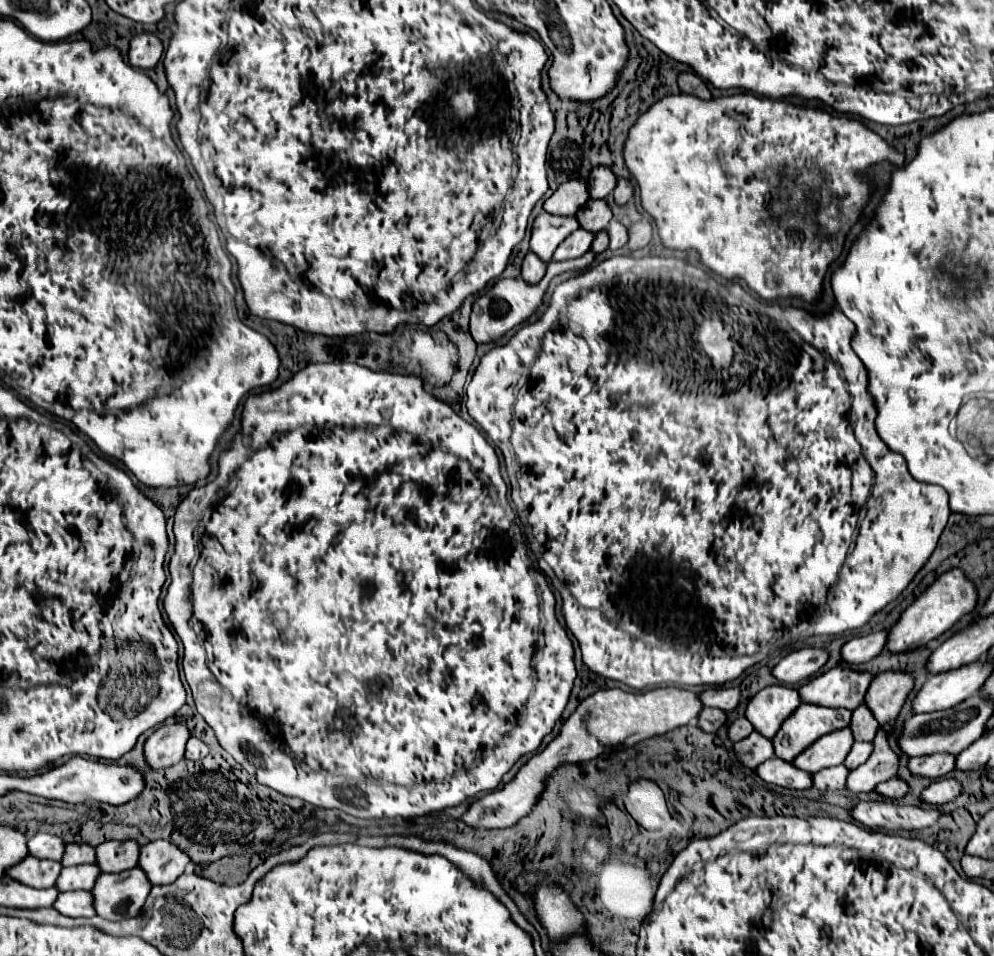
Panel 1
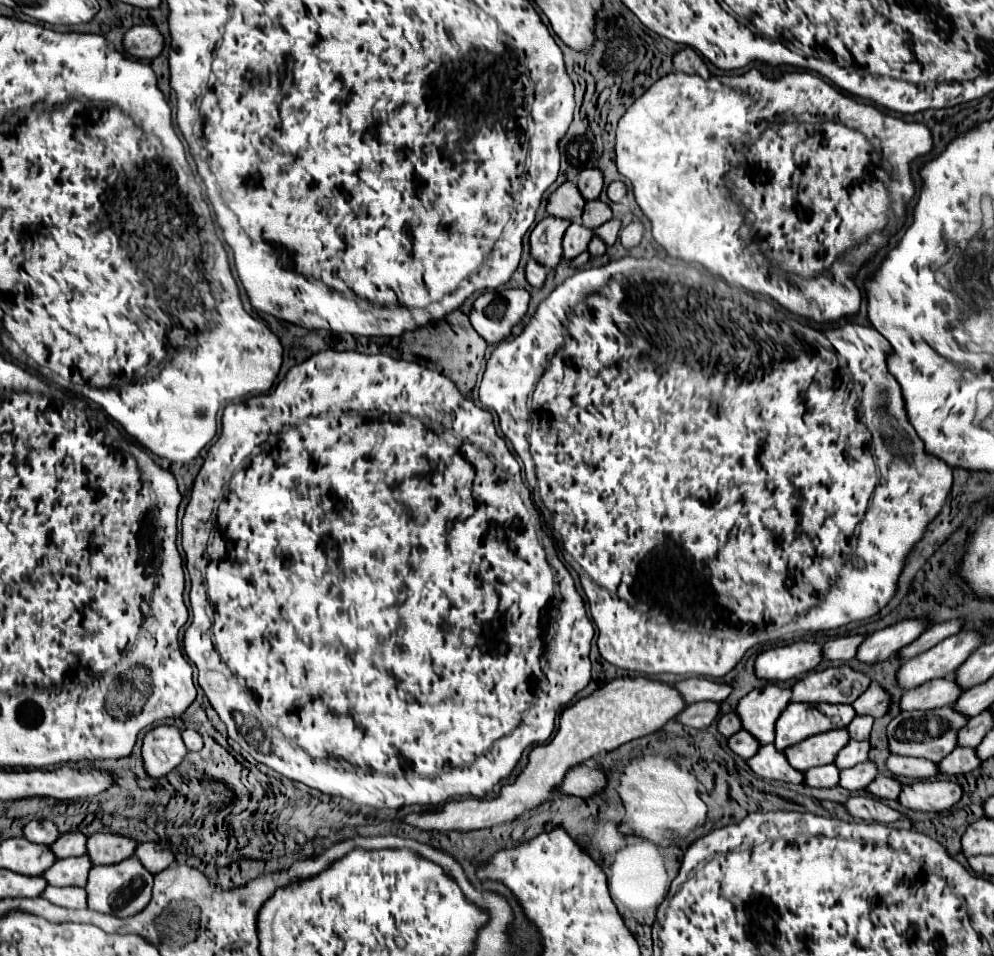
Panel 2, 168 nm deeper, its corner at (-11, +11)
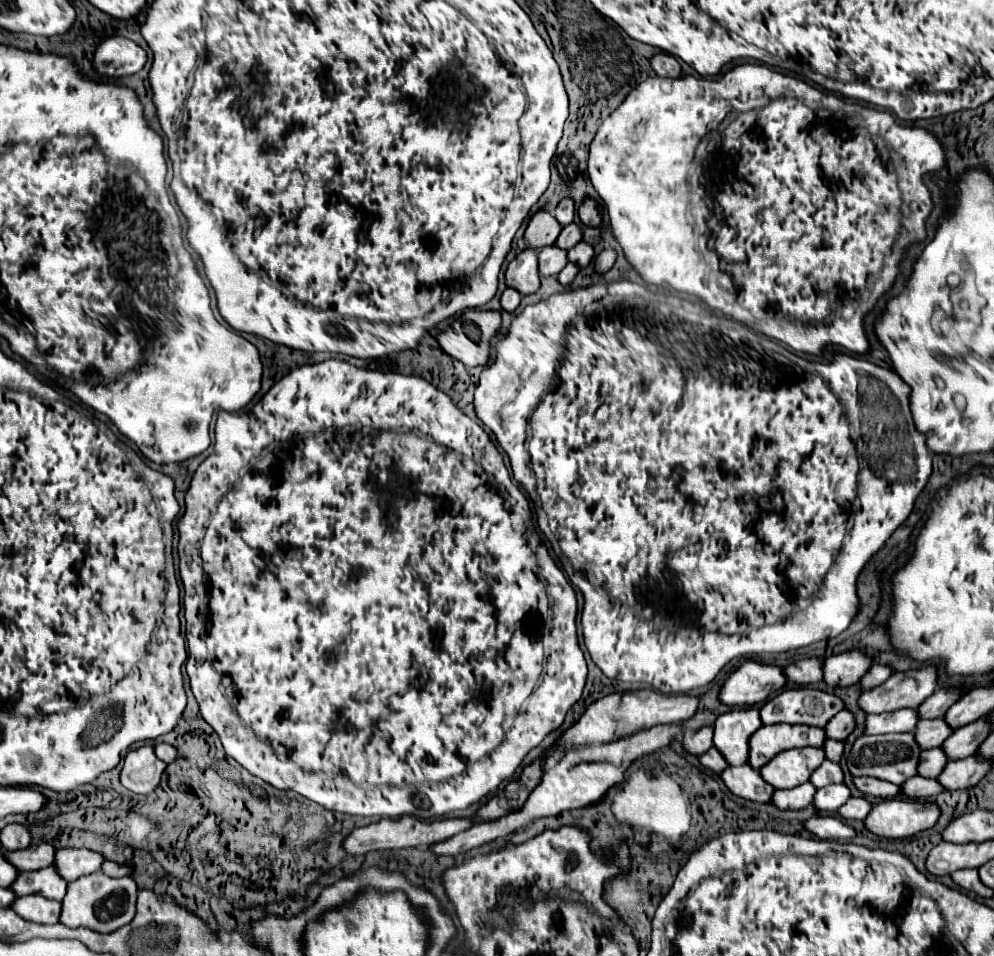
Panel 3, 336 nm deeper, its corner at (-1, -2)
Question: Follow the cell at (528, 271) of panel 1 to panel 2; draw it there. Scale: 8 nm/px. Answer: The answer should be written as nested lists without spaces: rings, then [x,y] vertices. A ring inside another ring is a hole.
[[[529,260],[527,262],[527,272],[525,272],[525,276],[527,276],[527,282],[533,286],[533,288],[541,288],[543,286],[543,282],[545,282],[545,278],[547,278],[547,274],[549,274],[549,270],[543,266],[543,264],[539,264],[537,260]]]

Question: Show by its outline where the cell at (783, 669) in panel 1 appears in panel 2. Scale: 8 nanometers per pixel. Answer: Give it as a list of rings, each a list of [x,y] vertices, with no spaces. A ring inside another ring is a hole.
[[[795,642],[765,650],[755,660],[755,674],[765,680],[791,680],[811,672],[823,660],[823,646],[815,642]]]

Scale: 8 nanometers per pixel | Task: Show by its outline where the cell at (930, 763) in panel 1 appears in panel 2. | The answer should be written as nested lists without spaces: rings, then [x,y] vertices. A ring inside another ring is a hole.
[[[889,756],[887,760],[889,772],[895,776],[909,776],[909,778],[931,778],[939,774],[939,764],[927,758],[911,758],[911,756]]]

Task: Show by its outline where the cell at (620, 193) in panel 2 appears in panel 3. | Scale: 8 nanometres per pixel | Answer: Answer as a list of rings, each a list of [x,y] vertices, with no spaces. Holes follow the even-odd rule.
[[[585,199],[579,205],[577,213],[579,213],[579,219],[581,219],[583,225],[591,225],[591,227],[599,227],[601,225],[601,213],[599,213],[597,203],[593,199]]]

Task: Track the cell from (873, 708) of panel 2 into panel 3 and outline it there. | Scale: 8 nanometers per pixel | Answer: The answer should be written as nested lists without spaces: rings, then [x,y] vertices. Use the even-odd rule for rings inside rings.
[[[839,711],[827,725],[825,725],[825,735],[827,739],[837,739],[843,741],[855,727],[855,719],[849,711]]]

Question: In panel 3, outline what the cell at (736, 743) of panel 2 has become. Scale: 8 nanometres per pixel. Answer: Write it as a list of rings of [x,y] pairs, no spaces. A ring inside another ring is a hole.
[[[713,747],[699,757],[699,763],[701,763],[703,767],[711,769],[713,773],[721,773],[721,771],[725,769],[725,765],[727,765],[725,759],[721,759],[721,753],[719,753],[717,749],[713,749]]]

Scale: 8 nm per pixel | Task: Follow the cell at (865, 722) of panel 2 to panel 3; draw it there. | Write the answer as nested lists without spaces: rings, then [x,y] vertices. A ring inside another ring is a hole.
[[[827,739],[823,743],[823,751],[825,751],[825,757],[829,761],[839,761],[841,755],[843,755],[843,741],[835,741],[835,739]]]

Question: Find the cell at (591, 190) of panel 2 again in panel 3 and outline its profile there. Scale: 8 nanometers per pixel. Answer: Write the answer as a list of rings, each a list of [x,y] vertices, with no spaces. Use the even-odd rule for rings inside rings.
[[[563,199],[563,201],[557,205],[553,217],[555,217],[555,219],[559,221],[559,225],[563,225],[563,227],[569,225],[569,223],[573,223],[573,217],[575,217],[573,201],[571,201],[571,199]]]

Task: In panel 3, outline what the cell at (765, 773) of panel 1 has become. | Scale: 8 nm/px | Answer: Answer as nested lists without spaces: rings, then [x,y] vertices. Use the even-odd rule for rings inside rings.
[[[749,765],[725,767],[721,773],[721,779],[727,785],[727,789],[741,799],[767,803],[773,795],[773,787],[769,787],[761,779],[759,771],[753,771],[753,767],[749,767]]]

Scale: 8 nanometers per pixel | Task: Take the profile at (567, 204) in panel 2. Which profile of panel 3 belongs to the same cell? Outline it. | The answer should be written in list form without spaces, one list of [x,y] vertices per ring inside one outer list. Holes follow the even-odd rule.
[[[537,211],[533,215],[533,219],[527,223],[523,239],[529,247],[541,249],[541,247],[553,245],[559,233],[561,233],[561,225],[549,213],[547,211]]]

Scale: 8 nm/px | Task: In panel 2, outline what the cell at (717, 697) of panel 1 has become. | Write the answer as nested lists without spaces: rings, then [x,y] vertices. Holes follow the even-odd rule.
[[[687,678],[683,682],[677,682],[675,686],[683,694],[685,702],[689,702],[689,704],[699,702],[699,700],[723,702],[731,694],[731,684],[717,682],[711,678]]]

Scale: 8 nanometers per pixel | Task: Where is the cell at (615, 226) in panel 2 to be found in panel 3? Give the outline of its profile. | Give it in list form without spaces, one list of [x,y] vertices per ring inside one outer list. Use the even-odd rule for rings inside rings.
[[[581,241],[581,243],[577,243],[575,247],[571,247],[571,249],[567,251],[567,259],[569,259],[571,263],[579,265],[579,267],[587,267],[587,265],[591,263],[591,259],[593,259],[593,247]]]

